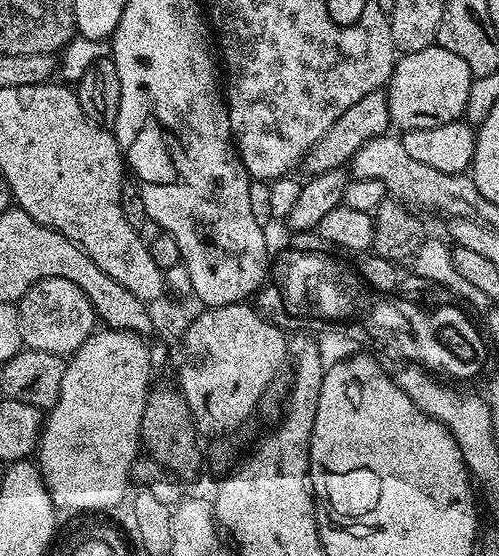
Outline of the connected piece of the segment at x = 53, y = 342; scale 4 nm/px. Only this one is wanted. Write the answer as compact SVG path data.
M62 277L38 281L18 301L22 341L29 351L45 351L65 357L77 351L98 327L98 316L88 295Z

